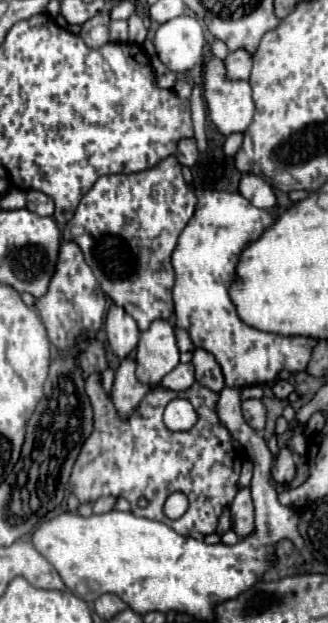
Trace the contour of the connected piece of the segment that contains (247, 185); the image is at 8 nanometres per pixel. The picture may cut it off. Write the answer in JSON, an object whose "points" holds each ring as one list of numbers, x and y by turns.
{"points":[[243,174,241,184,239,184,239,192,257,208,261,210,269,210,275,206,275,194,273,188,255,174]]}

